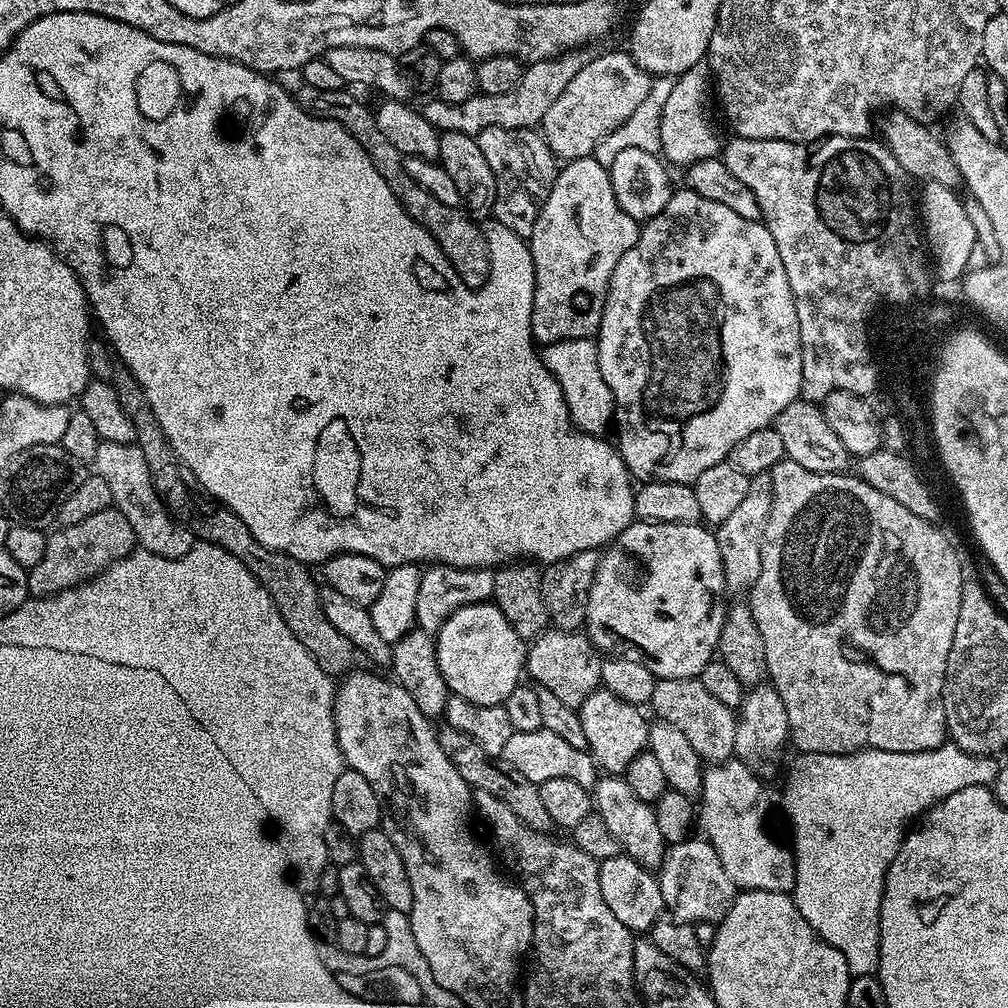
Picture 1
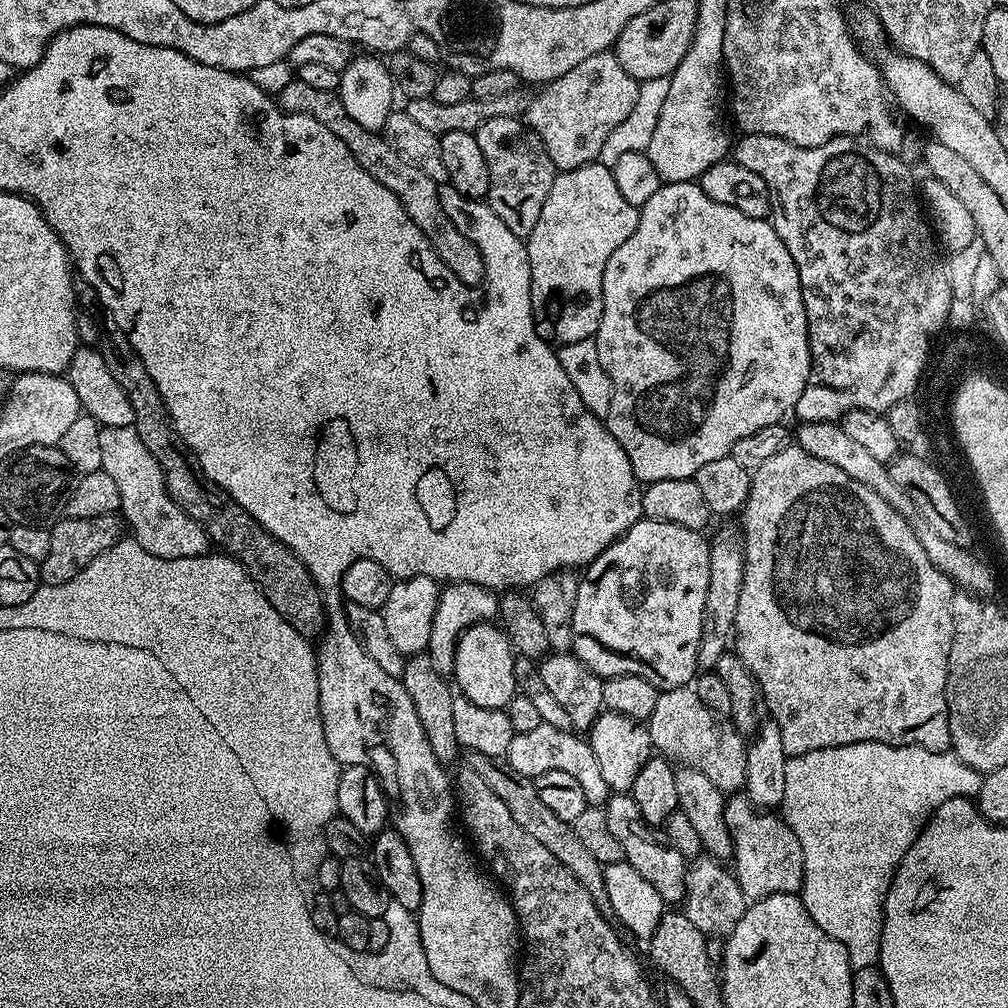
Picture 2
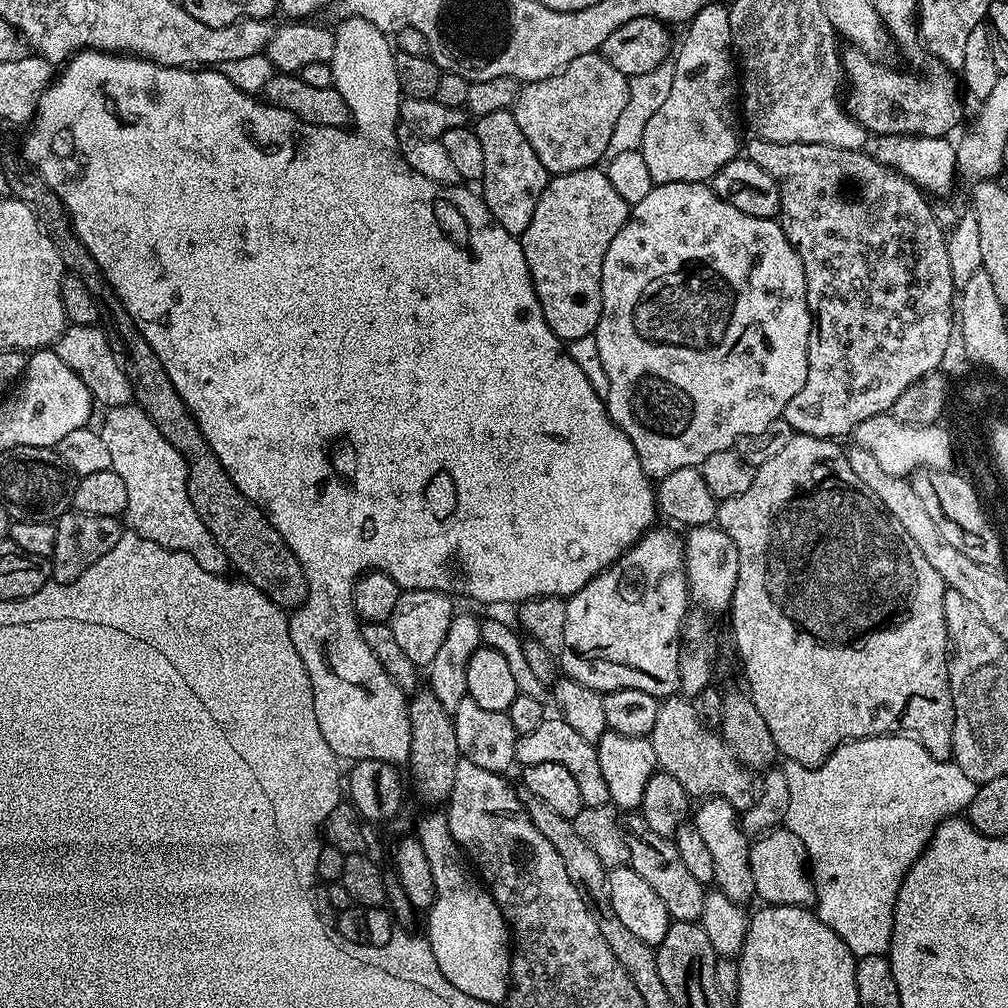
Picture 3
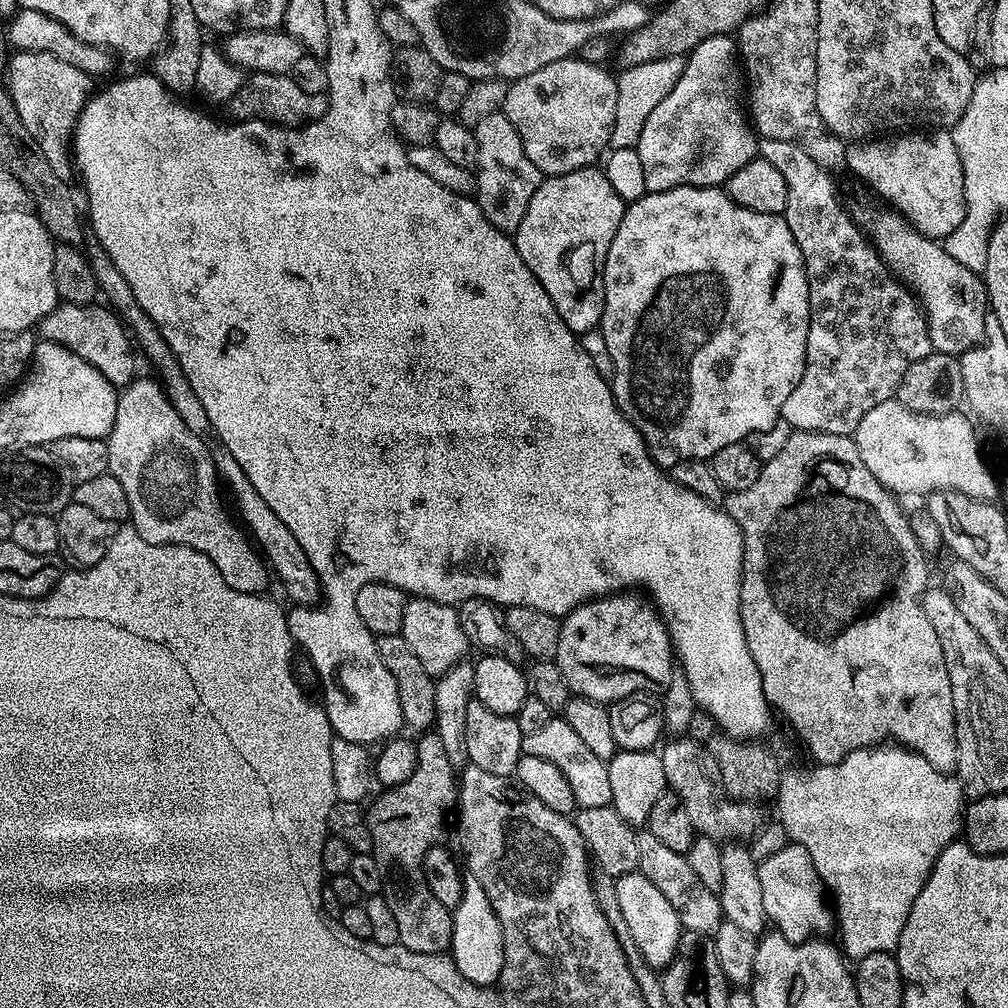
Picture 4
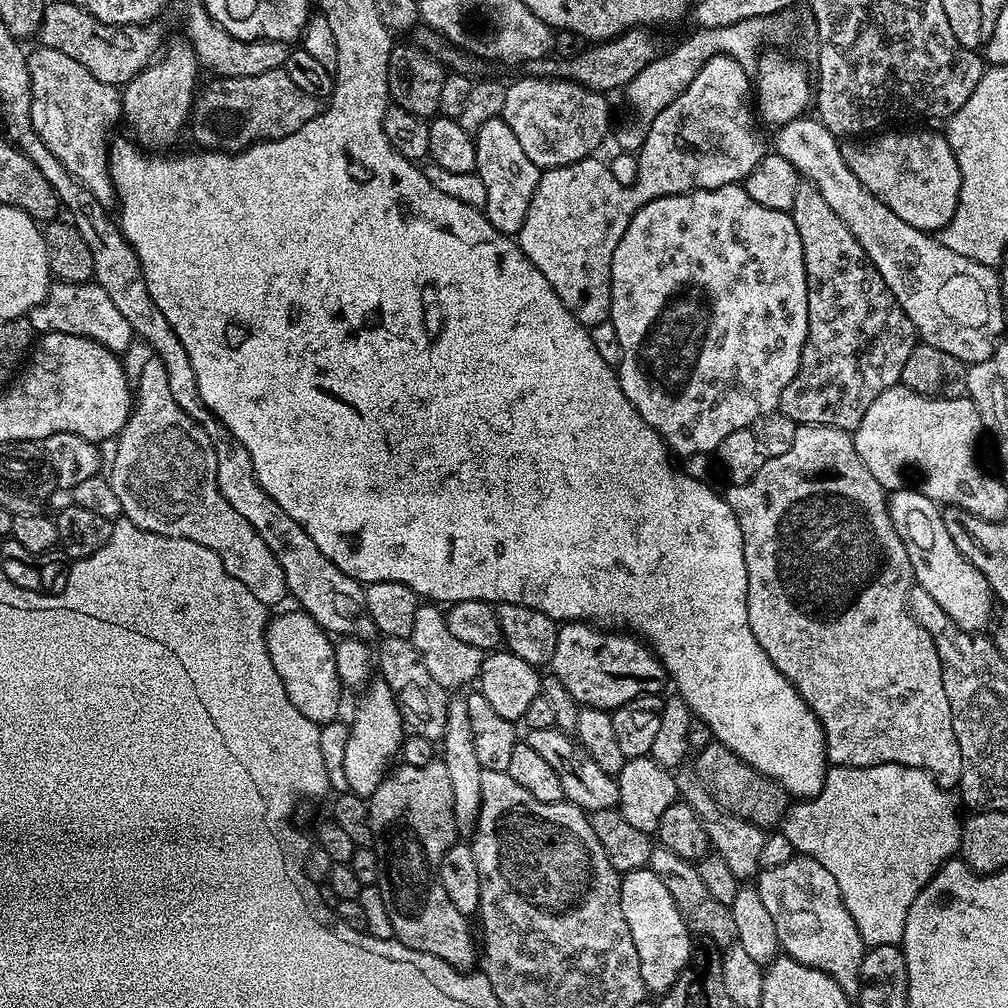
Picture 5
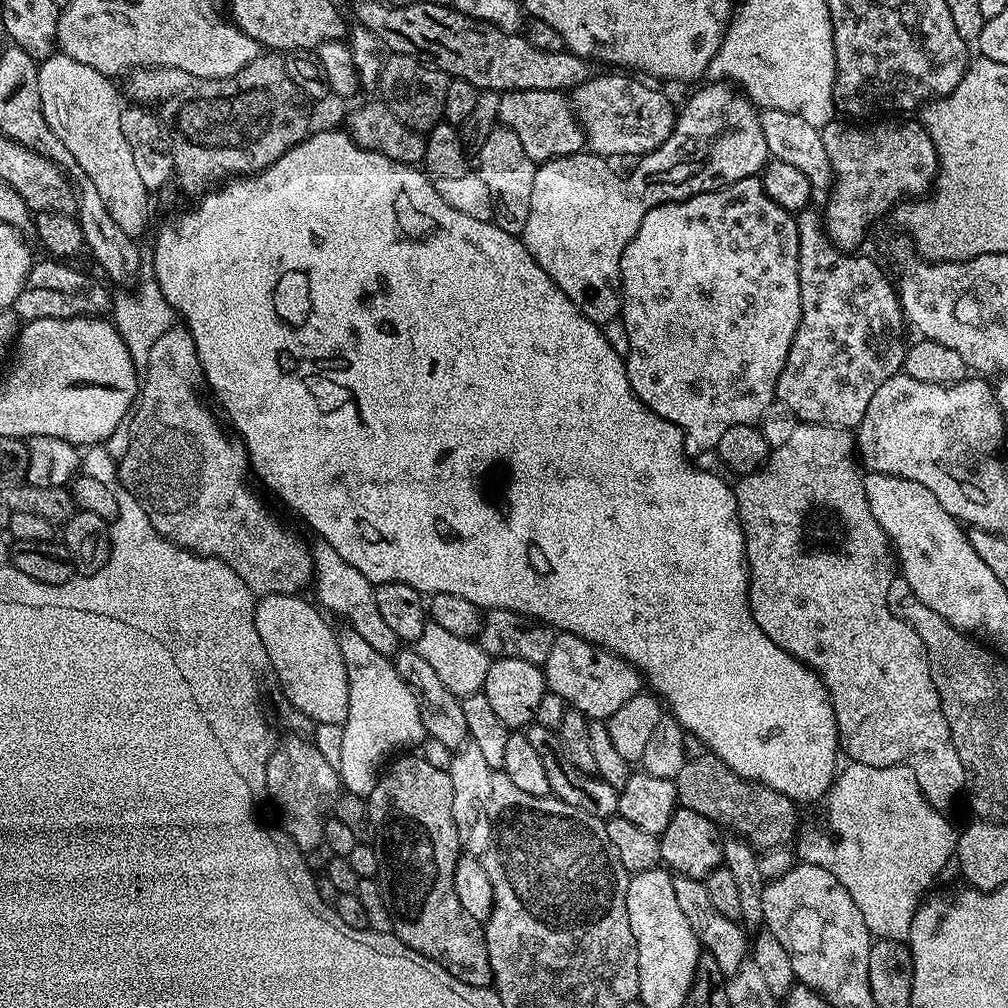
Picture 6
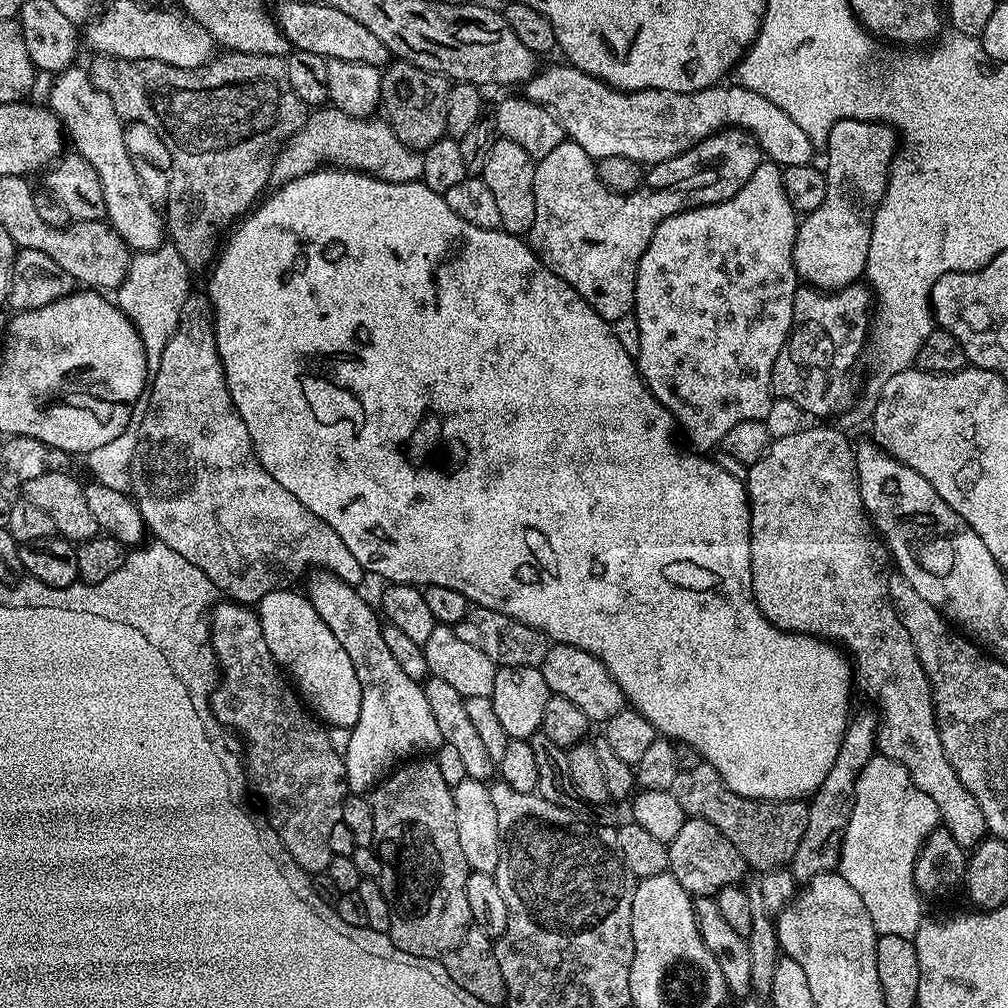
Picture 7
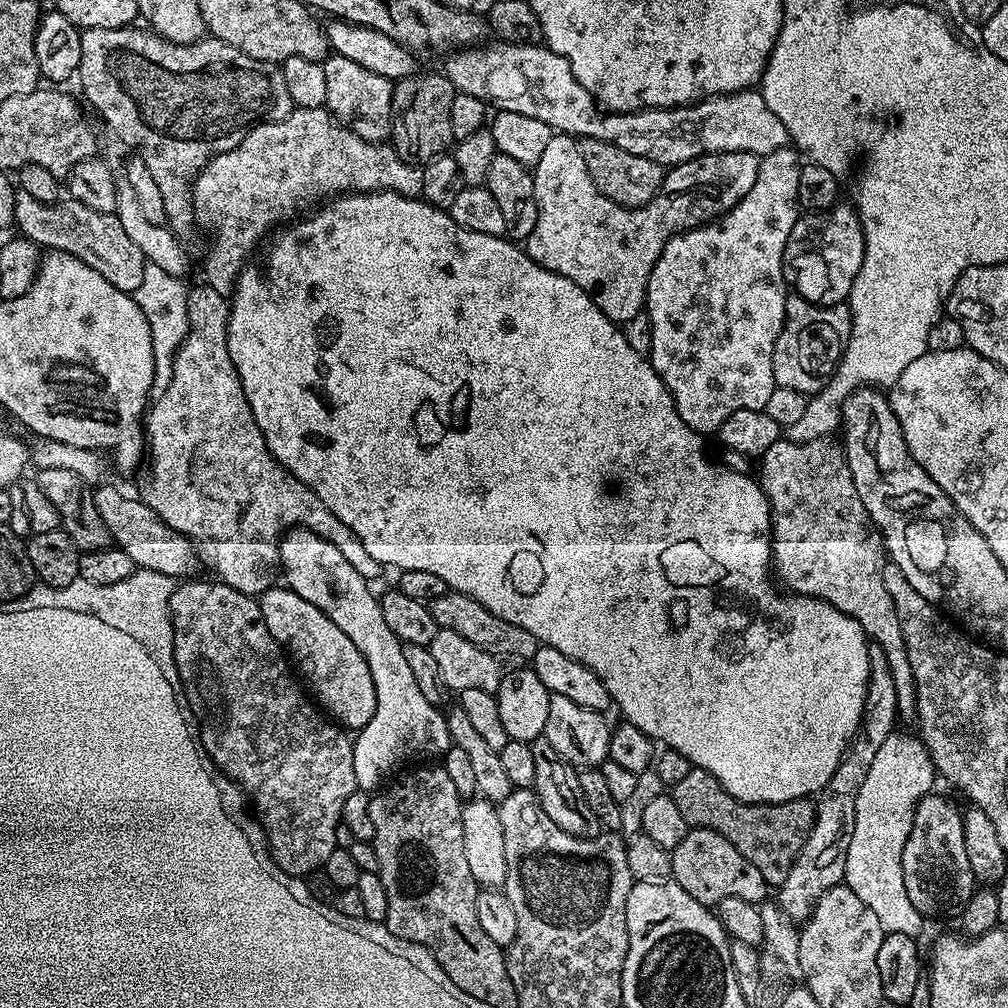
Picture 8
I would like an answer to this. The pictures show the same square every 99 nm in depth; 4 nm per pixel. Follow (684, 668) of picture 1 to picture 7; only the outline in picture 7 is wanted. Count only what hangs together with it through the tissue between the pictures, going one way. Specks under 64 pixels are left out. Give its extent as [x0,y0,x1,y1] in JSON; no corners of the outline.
[539,643,626,722]

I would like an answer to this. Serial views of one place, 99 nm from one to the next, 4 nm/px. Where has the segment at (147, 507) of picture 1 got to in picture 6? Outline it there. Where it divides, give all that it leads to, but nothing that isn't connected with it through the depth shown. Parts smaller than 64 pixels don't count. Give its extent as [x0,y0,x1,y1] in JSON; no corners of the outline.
[118,324,313,597]

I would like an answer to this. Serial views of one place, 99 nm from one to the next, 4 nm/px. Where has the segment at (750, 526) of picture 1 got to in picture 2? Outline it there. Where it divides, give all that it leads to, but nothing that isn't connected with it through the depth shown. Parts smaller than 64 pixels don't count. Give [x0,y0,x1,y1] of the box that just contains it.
[697,528,744,669]

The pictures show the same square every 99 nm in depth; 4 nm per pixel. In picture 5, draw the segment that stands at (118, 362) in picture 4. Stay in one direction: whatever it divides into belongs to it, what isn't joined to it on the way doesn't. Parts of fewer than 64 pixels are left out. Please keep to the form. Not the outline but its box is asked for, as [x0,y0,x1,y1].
[27,280,134,354]

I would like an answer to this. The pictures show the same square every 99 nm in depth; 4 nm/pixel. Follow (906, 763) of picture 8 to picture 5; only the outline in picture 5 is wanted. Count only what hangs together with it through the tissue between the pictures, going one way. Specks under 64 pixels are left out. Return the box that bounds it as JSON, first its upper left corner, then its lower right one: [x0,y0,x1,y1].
[782,764,962,948]

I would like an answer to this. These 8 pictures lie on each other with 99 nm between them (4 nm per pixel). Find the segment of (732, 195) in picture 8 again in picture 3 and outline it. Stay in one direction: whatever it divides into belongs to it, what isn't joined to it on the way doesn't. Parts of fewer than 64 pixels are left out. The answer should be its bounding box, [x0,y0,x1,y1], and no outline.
[518,2,742,342]

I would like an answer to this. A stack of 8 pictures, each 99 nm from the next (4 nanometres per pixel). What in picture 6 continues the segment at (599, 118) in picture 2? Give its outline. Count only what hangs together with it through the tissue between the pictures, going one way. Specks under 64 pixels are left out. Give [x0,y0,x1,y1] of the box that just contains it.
[499,90,585,162]

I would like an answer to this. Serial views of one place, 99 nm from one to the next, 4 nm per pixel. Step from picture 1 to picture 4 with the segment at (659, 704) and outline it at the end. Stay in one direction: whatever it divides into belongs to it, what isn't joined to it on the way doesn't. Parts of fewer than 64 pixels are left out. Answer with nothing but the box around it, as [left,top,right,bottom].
[659,738,762,842]

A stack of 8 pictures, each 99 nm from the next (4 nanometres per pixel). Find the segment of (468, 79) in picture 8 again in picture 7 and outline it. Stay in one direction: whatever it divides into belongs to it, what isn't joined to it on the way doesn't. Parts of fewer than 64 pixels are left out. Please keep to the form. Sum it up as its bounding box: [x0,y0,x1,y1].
[523,62,814,166]

